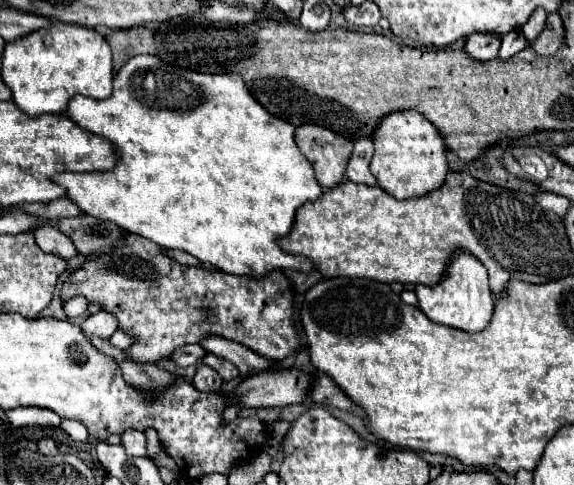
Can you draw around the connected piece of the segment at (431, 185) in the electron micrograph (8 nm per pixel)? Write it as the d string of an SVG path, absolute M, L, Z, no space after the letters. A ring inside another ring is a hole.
M415 110L391 112L383 116L371 134L375 156L371 160L371 174L377 178L377 186L393 198L423 196L437 190L449 170L445 160L445 144L437 136L435 126Z

